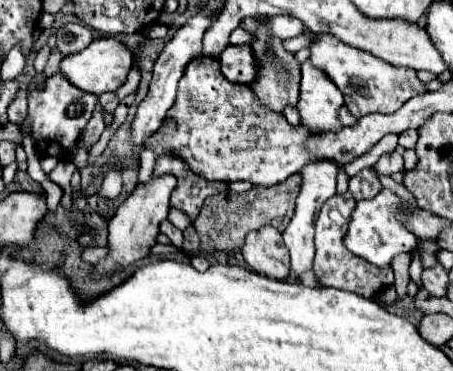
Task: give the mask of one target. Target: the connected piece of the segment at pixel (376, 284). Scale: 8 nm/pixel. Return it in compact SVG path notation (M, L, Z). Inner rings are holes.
M346 191L344 195L334 195L322 205L318 221L316 221L316 235L314 235L314 243L316 243L316 277L322 283L322 287L336 287L336 289L342 289L342 291L352 291L356 295L362 295L362 297L370 299L378 291L390 287L392 281L394 281L394 275L392 275L390 267L386 267L386 269L374 267L374 265L366 263L364 259L352 255L342 245L342 239L348 231L348 219L350 219L350 213L352 213L354 207L356 207L356 199L352 197L350 191Z

